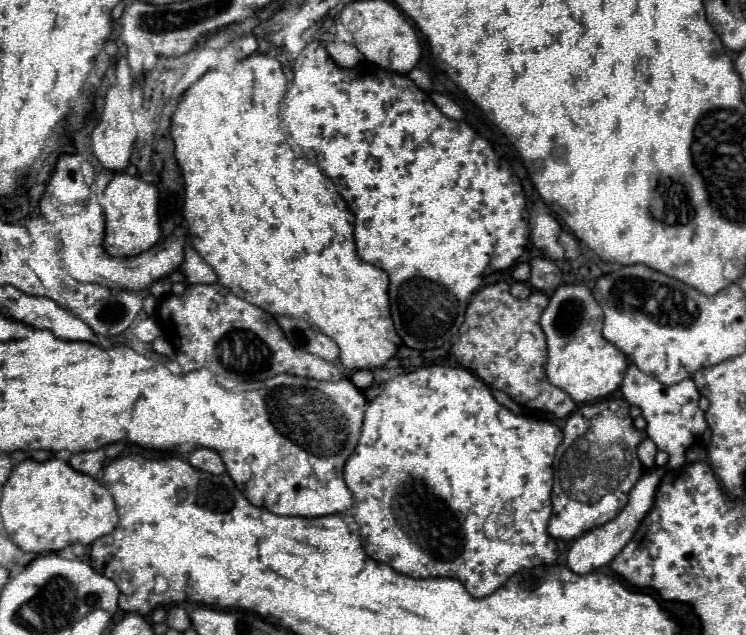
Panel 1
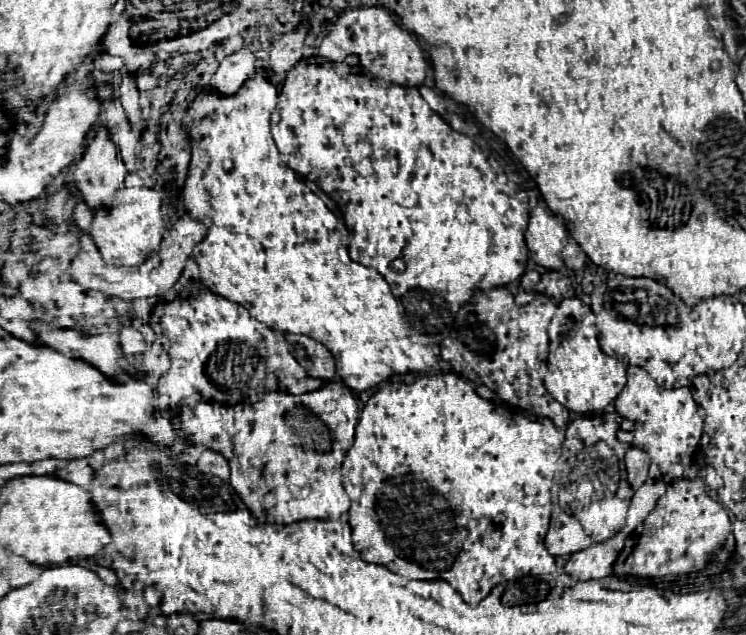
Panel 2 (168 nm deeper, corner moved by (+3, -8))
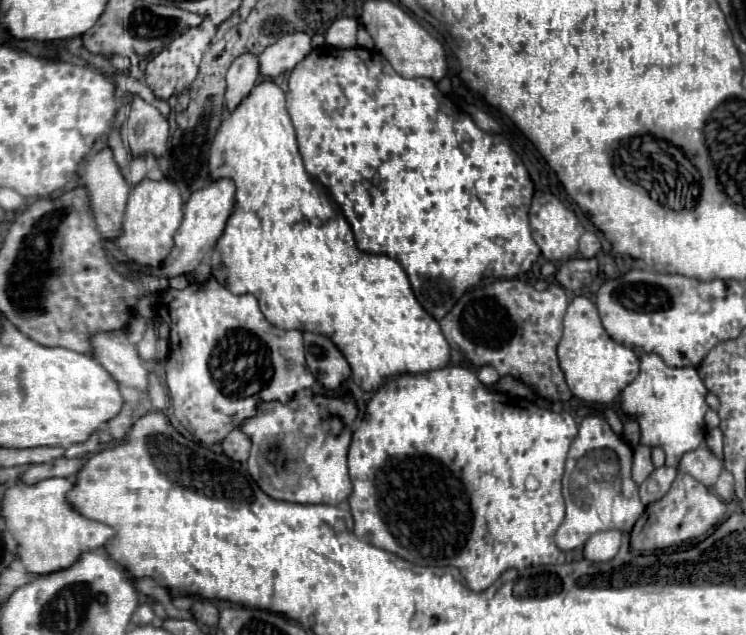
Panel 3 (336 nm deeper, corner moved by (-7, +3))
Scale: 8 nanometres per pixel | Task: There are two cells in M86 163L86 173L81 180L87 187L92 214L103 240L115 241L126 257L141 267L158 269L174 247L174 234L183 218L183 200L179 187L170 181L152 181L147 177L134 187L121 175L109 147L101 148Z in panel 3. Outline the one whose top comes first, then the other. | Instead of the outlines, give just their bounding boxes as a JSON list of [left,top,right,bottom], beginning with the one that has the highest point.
[[81,147,131,241],[115,177,183,269]]

